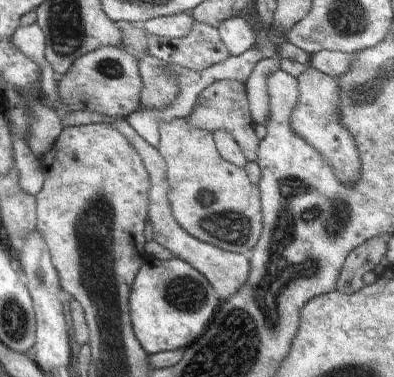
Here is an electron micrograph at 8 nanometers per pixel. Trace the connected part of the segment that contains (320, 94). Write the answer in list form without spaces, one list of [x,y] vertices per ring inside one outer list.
[[[313,67],[307,69],[296,77],[298,82],[298,106],[290,115],[290,124],[299,137],[310,143],[326,159],[326,162],[335,169],[335,175],[341,179],[341,183],[349,185],[356,182],[360,176],[360,157],[354,137],[339,127],[340,115],[339,88],[336,78],[325,75]]]

